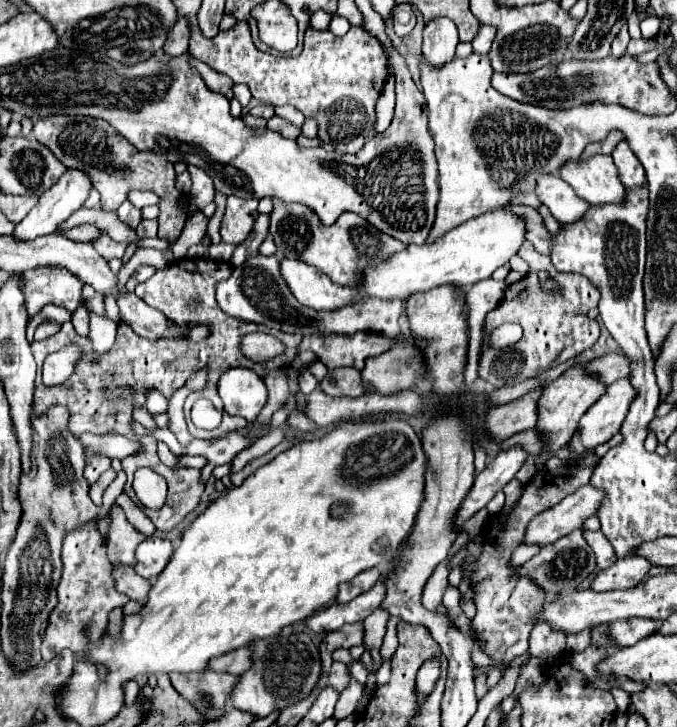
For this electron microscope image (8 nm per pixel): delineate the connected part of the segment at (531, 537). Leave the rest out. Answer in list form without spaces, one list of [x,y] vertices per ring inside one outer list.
[[[591,485],[577,489],[573,495],[565,497],[551,509],[541,511],[533,521],[529,521],[523,545],[549,545],[569,531],[581,529],[583,521],[597,513],[599,501],[603,499],[601,491]]]

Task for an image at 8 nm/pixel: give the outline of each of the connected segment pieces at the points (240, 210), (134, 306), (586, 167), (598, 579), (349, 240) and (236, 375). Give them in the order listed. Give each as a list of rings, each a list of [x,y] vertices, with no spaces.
[[[229,195],[219,229],[223,243],[239,245],[241,241],[245,241],[245,237],[253,229],[255,217],[257,217],[257,199],[239,199]]]
[[[125,293],[123,297],[117,297],[117,305],[121,311],[121,319],[141,337],[149,339],[149,341],[157,341],[161,337],[189,337],[189,341],[201,341],[205,339],[205,333],[209,333],[209,329],[205,329],[205,325],[173,325],[171,321],[167,321],[167,317],[149,307],[145,301],[141,301],[135,293]]]
[[[593,155],[585,161],[567,161],[559,169],[559,177],[591,205],[621,203],[625,199],[625,187],[619,181],[609,155]]]
[[[629,555],[629,557],[617,559],[615,565],[595,575],[595,579],[591,581],[591,589],[597,593],[615,591],[615,589],[631,589],[643,581],[649,569],[651,569],[651,563],[643,557]]]
[[[273,197],[273,211],[269,213],[271,225],[269,233],[277,245],[277,251],[285,257],[297,257],[307,261],[309,265],[319,267],[325,275],[329,275],[339,285],[355,285],[359,273],[367,265],[379,265],[385,261],[393,251],[405,249],[405,245],[359,217],[357,213],[341,213],[341,217],[333,225],[323,225],[313,213],[313,209],[301,203],[285,203]]]
[[[231,367],[227,369],[217,383],[219,397],[225,403],[225,411],[229,415],[245,417],[253,423],[267,401],[267,389],[263,379],[247,367]]]

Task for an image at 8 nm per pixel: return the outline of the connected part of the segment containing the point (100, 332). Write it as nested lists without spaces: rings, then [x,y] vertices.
[[[91,317],[91,329],[89,339],[93,343],[93,357],[101,357],[105,351],[109,351],[115,343],[117,325],[107,317]]]

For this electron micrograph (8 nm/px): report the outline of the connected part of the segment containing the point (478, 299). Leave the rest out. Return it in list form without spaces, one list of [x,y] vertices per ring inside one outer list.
[[[485,279],[477,285],[473,285],[467,291],[467,323],[469,323],[469,351],[467,351],[467,367],[465,367],[465,385],[471,387],[471,383],[477,379],[477,367],[479,367],[479,355],[481,355],[481,341],[483,341],[483,327],[485,327],[485,315],[497,307],[501,297],[505,295],[507,283]]]

